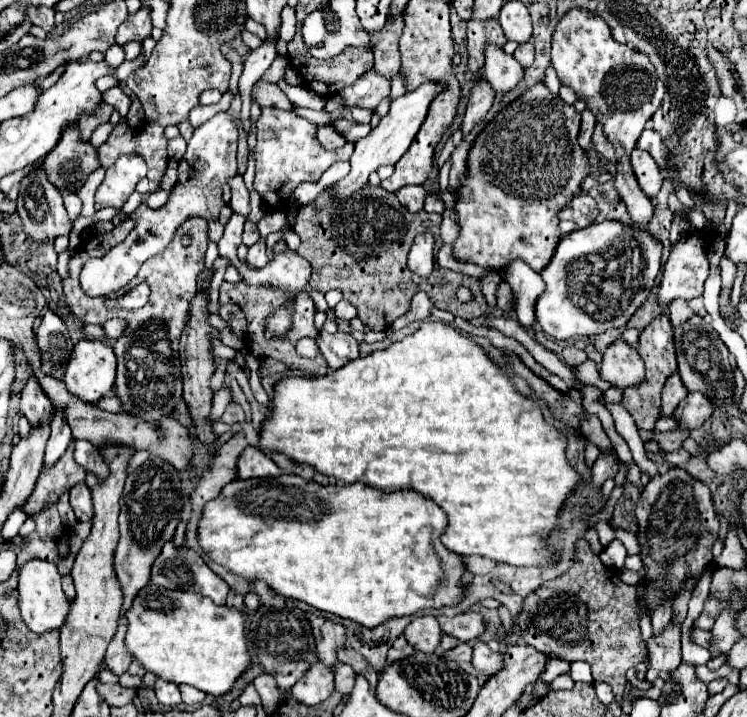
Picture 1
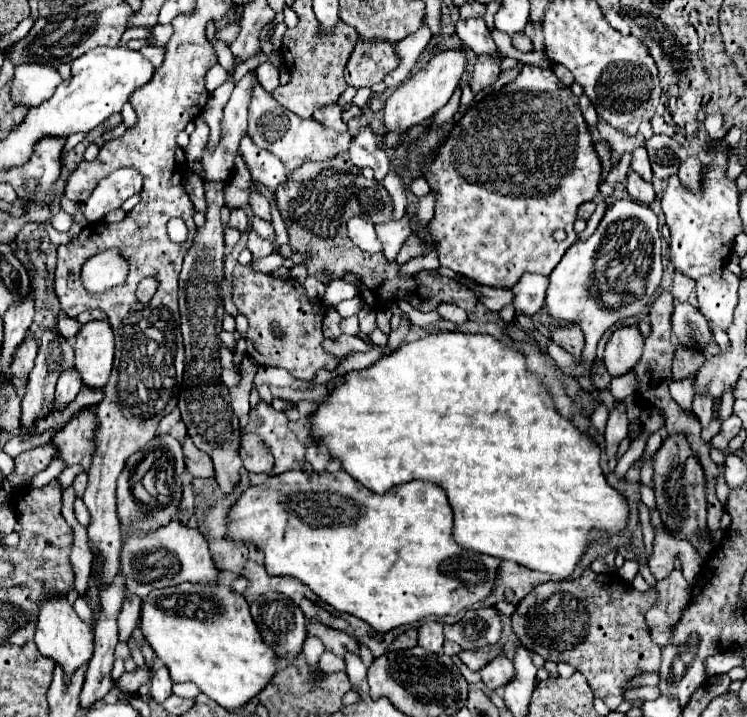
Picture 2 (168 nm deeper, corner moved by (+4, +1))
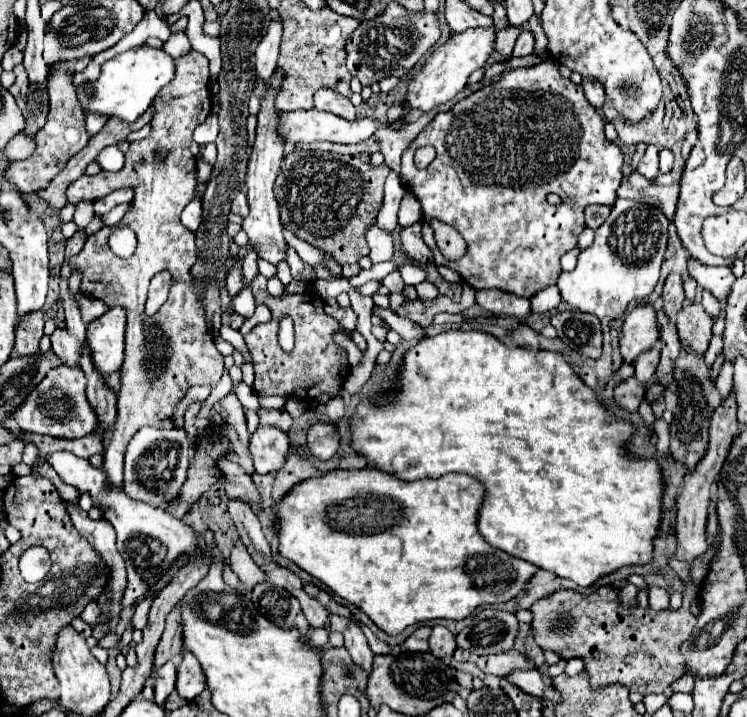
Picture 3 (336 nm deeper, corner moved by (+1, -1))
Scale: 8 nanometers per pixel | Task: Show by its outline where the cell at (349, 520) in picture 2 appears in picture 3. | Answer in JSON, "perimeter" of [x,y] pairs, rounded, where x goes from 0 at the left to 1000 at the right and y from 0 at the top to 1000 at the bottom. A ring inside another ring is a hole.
{"perimeter":[[[502,653],[446,656],[430,667],[398,675],[368,703],[376,725],[373,770],[438,815],[446,828],[475,842],[523,887],[569,865],[620,865],[647,842],[671,842],[692,834],[722,795],[697,778],[655,762],[644,750],[639,717],[647,695],[649,681],[625,661],[542,672]]]}

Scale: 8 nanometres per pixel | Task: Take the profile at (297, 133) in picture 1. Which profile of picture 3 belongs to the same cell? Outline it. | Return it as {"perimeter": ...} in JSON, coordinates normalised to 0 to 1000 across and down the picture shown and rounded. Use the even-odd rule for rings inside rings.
{"perimeter":[[[395,153],[376,162],[376,187],[384,198],[451,198],[478,201],[499,190],[513,173],[502,165],[478,165],[473,170],[430,153]]]}

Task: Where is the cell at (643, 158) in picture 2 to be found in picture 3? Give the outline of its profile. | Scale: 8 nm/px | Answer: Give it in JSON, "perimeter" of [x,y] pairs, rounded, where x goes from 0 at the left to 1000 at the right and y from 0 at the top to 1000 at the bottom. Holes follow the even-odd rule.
{"perimeter":[[[869,204],[863,218],[855,226],[853,234],[855,243],[861,243],[863,248],[877,248],[882,243],[882,206],[880,204]]]}

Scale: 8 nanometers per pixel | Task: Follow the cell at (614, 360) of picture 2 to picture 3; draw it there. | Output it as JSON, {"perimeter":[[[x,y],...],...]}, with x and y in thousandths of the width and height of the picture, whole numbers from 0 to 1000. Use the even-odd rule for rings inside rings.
{"perimeter":[[[853,424],[834,446],[829,463],[829,488],[837,505],[850,505],[861,488],[869,488],[882,474],[880,435],[874,424]]]}

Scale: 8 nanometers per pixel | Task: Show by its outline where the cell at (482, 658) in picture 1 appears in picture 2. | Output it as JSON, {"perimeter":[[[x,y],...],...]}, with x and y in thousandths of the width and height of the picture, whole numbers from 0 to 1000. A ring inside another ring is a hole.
{"perimeter":[[[664,915],[651,929],[643,932],[643,943],[653,962],[669,962],[688,946],[685,921],[680,921],[677,915]]]}

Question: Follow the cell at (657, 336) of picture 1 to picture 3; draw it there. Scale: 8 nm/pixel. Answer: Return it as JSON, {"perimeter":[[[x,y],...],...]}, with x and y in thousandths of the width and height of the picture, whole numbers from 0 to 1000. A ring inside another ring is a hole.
{"perimeter":[[[906,379],[896,382],[896,388],[890,391],[890,402],[888,402],[888,432],[893,441],[901,441],[904,435],[912,432],[912,424],[917,418],[914,413],[914,393],[912,393],[912,385]]]}

